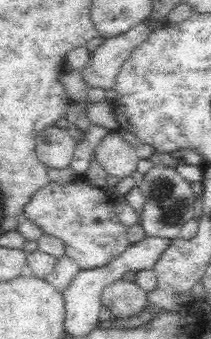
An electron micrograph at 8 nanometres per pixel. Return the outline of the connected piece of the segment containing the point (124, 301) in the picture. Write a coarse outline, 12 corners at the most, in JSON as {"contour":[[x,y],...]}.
{"contour":[[115,280],[102,289],[102,307],[113,319],[138,316],[146,291]]}

